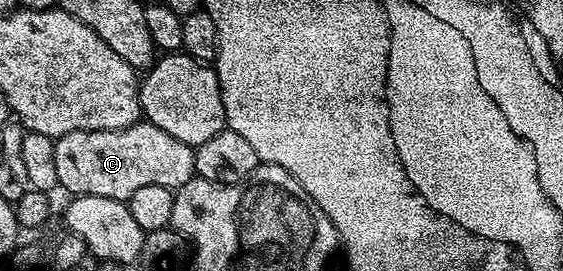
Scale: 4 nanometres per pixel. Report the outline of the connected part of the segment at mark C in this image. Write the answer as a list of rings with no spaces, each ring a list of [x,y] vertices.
[[[141,120],[135,122],[132,126],[127,126],[124,130],[75,130],[69,134],[64,134],[61,138],[55,139],[56,147],[54,148],[54,165],[58,168],[58,180],[63,189],[69,190],[69,195],[89,194],[90,196],[110,196],[119,202],[127,202],[130,196],[134,196],[134,192],[138,192],[138,188],[142,188],[145,184],[162,184],[162,188],[170,188],[174,192],[179,190],[181,186],[185,186],[192,178],[196,177],[196,151],[193,147],[188,146],[182,140],[174,140],[174,136],[170,136],[170,132],[162,132],[162,128],[158,128],[153,122]]]

